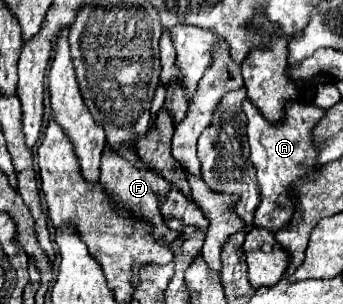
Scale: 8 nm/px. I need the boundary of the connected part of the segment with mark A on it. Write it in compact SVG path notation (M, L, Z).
M244 100L244 114L248 118L248 144L252 150L250 160L256 168L256 180L260 184L260 196L262 196L254 216L254 226L278 230L288 224L294 212L294 204L288 198L292 182L316 170L316 148L312 146L312 126L316 124L316 120L320 120L324 112L318 106L290 100L286 102L284 118L278 122L270 122L252 104L252 100Z

